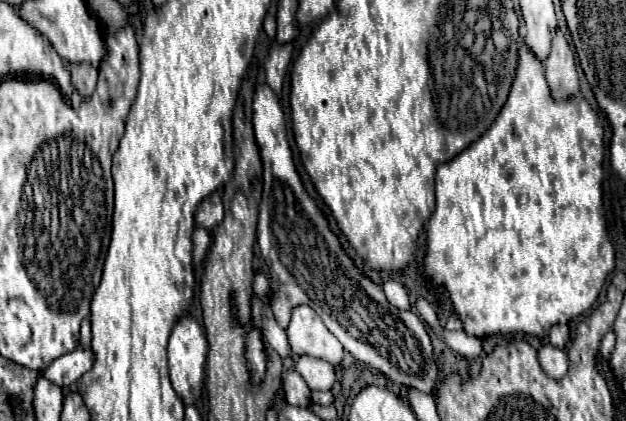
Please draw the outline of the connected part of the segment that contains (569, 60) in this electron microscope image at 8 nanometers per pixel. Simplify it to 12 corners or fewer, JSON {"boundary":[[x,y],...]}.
{"boundary":[[559,30],[545,60],[555,98],[579,92],[575,54]]}

